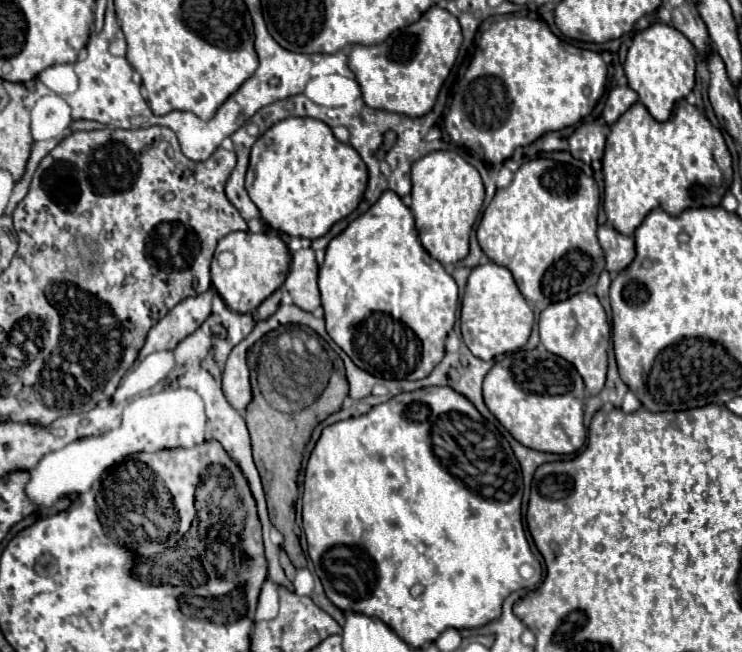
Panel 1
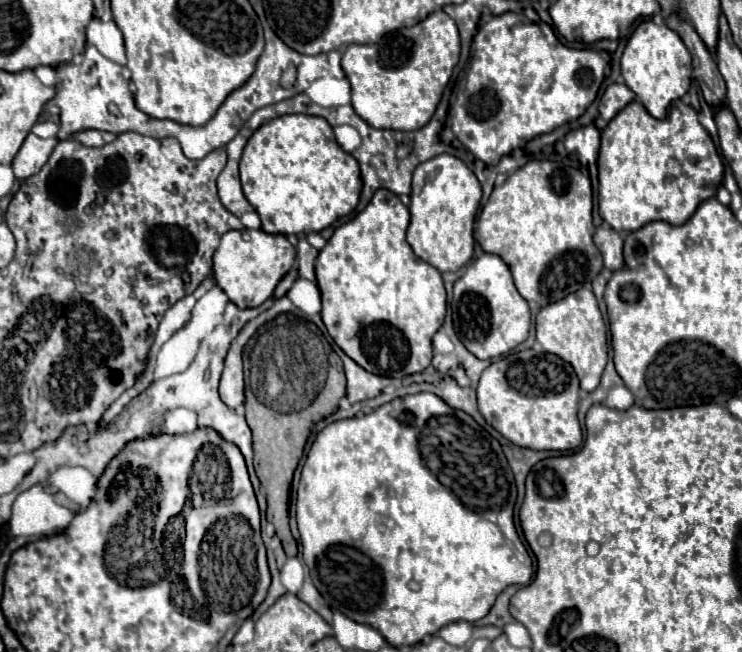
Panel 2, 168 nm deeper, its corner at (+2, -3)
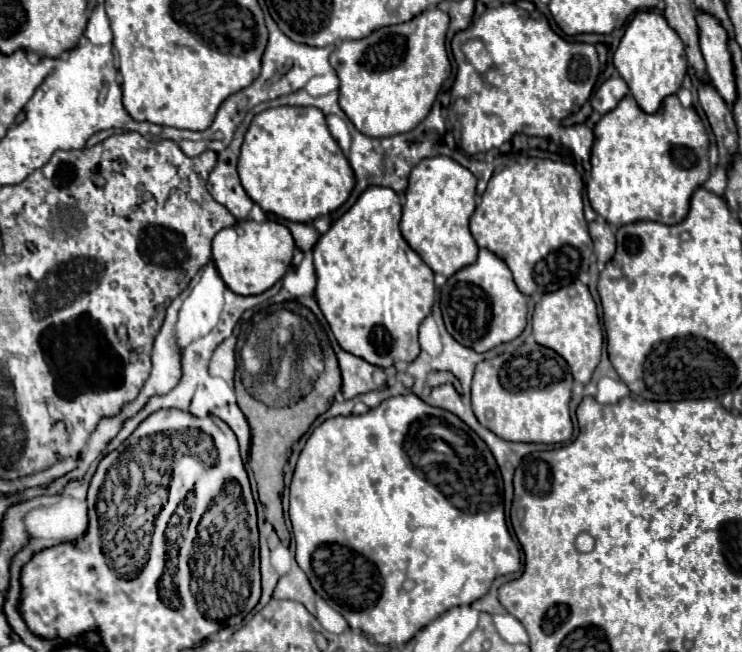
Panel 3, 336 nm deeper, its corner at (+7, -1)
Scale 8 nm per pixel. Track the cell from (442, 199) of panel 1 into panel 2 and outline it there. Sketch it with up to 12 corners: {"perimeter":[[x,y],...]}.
{"perimeter":[[441,154],[413,174],[407,242],[439,272],[473,258],[481,184]]}

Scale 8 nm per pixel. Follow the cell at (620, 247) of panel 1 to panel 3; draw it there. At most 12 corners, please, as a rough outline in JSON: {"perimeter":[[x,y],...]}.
{"perimeter":[[606,220],[590,222],[594,252],[604,264],[616,252],[616,238]]}

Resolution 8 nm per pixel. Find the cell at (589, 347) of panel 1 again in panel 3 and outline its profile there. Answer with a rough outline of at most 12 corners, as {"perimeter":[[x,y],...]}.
{"perimeter":[[576,280],[532,314],[540,346],[588,384],[602,352],[596,302]]}

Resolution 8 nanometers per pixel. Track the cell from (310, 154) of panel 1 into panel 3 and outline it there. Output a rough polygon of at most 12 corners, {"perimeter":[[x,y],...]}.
{"perimeter":[[318,108],[254,116],[238,158],[266,214],[310,224],[354,188]]}

